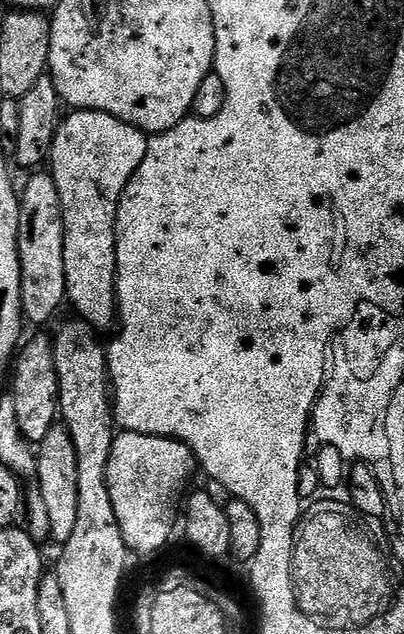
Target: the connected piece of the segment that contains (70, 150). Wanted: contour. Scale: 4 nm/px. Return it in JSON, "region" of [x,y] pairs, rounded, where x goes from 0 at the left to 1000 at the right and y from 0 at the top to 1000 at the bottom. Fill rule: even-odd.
{"region":[[[178,174],[151,188],[129,226],[124,274],[149,295],[158,325],[158,412],[163,413],[166,472],[188,484],[186,497],[233,521],[290,509],[287,478],[287,345],[297,315],[327,276],[351,262],[366,241],[369,216],[329,196],[302,192],[260,177]]]}

